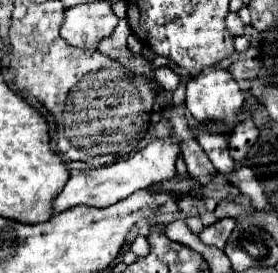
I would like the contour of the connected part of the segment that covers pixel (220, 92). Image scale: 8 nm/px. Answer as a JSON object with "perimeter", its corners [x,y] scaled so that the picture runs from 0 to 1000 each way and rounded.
{"perimeter":[[[734,253],[669,311],[669,399],[712,443],[842,458],[878,363],[820,253]]]}

